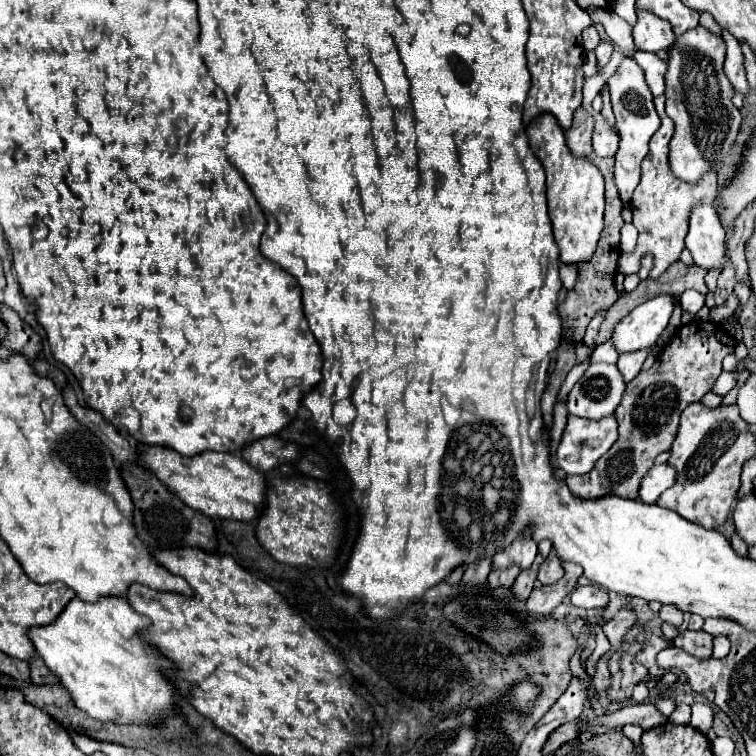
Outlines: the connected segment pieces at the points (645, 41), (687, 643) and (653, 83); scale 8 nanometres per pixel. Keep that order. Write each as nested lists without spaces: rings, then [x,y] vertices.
[[[637,8],[637,24],[633,26],[633,40],[639,50],[659,52],[671,48],[671,42],[675,42],[675,34],[667,20],[661,20],[649,10]]]
[[[685,630],[685,632],[677,634],[677,638],[673,640],[673,646],[689,652],[691,656],[709,658],[711,656],[711,648],[713,648],[713,636],[709,636],[703,630],[699,630],[699,632]]]
[[[637,52],[633,54],[635,62],[643,68],[645,72],[645,82],[651,90],[653,96],[659,96],[665,92],[665,62],[653,54],[645,54],[645,52]]]

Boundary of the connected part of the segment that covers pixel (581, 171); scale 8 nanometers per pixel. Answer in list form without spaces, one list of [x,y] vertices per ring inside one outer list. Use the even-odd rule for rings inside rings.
[[[539,116],[535,122],[527,126],[527,138],[529,146],[539,158],[545,176],[547,176],[547,206],[549,206],[549,218],[553,224],[555,242],[561,250],[561,262],[563,264],[581,264],[589,262],[595,254],[599,234],[603,230],[603,176],[589,160],[575,158],[567,144],[563,130],[559,128],[557,120],[553,116]]]

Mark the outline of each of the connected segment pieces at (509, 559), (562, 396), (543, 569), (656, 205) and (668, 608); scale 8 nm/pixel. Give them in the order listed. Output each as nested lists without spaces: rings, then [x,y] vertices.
[[[529,528],[523,534],[525,536],[517,538],[511,546],[505,546],[505,548],[497,550],[497,554],[493,556],[493,566],[517,564],[517,566],[521,566],[521,570],[531,566],[531,562],[537,556],[537,542],[531,538],[531,530]]]
[[[586,358],[581,364],[575,365],[568,373],[565,381],[563,382],[561,389],[558,393],[558,399],[561,402],[567,400],[567,394],[571,391],[577,380],[583,376],[585,370],[588,368],[590,359]]]
[[[551,548],[549,556],[545,558],[545,562],[539,566],[539,582],[541,584],[555,584],[559,578],[563,576],[563,566],[561,566],[561,560],[557,556],[557,552]]]
[[[655,98],[655,108],[661,118],[661,128],[649,142],[649,154],[641,162],[641,182],[633,192],[631,210],[633,210],[633,224],[639,236],[635,250],[631,253],[621,253],[618,260],[619,269],[625,274],[638,273],[641,258],[645,254],[653,256],[653,270],[649,272],[651,278],[659,278],[673,262],[679,260],[685,248],[685,234],[687,234],[687,220],[699,202],[711,204],[717,196],[717,174],[709,172],[709,184],[685,184],[679,180],[669,168],[669,140],[673,136],[673,122],[665,114],[665,98]]]
[[[663,605],[659,612],[660,618],[677,628],[683,623],[683,612],[673,605]]]

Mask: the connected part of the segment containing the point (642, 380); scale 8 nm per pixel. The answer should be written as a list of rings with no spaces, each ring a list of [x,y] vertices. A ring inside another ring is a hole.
[[[693,320],[679,328],[673,340],[657,354],[655,364],[647,372],[627,384],[621,404],[615,410],[619,422],[619,438],[599,458],[591,472],[583,476],[567,476],[567,488],[577,498],[603,498],[603,496],[621,496],[635,500],[643,476],[653,466],[657,454],[671,450],[675,434],[679,430],[679,416],[691,404],[699,402],[715,384],[721,374],[721,360],[735,350],[735,338],[717,322]]]

